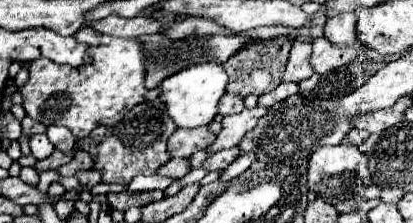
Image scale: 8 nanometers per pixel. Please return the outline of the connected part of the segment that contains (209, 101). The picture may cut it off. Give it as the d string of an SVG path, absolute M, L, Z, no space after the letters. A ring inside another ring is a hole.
M201 63L167 77L161 83L159 101L165 105L165 111L169 113L169 117L177 127L193 129L209 125L213 121L213 117L217 115L217 103L225 93L225 85L227 85L227 73L219 63Z

